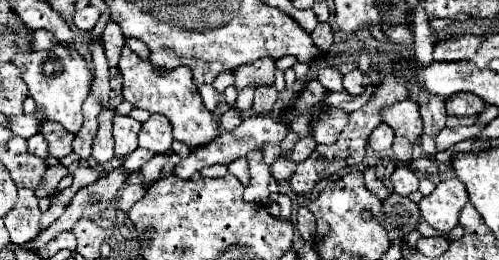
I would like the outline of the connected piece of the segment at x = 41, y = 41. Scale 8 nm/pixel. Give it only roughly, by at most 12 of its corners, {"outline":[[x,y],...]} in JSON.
{"outline":[[37,29],[33,51],[47,51],[57,45],[53,31]]}

